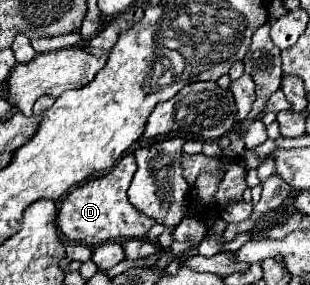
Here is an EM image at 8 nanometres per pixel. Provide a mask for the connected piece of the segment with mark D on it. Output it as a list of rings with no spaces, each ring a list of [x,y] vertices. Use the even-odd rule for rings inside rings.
[[[132,154],[122,156],[114,168],[110,168],[106,174],[90,178],[88,182],[72,188],[58,210],[58,230],[70,240],[80,244],[100,244],[106,240],[124,240],[124,238],[146,238],[148,230],[154,226],[154,218],[146,218],[140,210],[136,210],[126,190],[130,186],[130,180],[136,172],[136,162]]]

